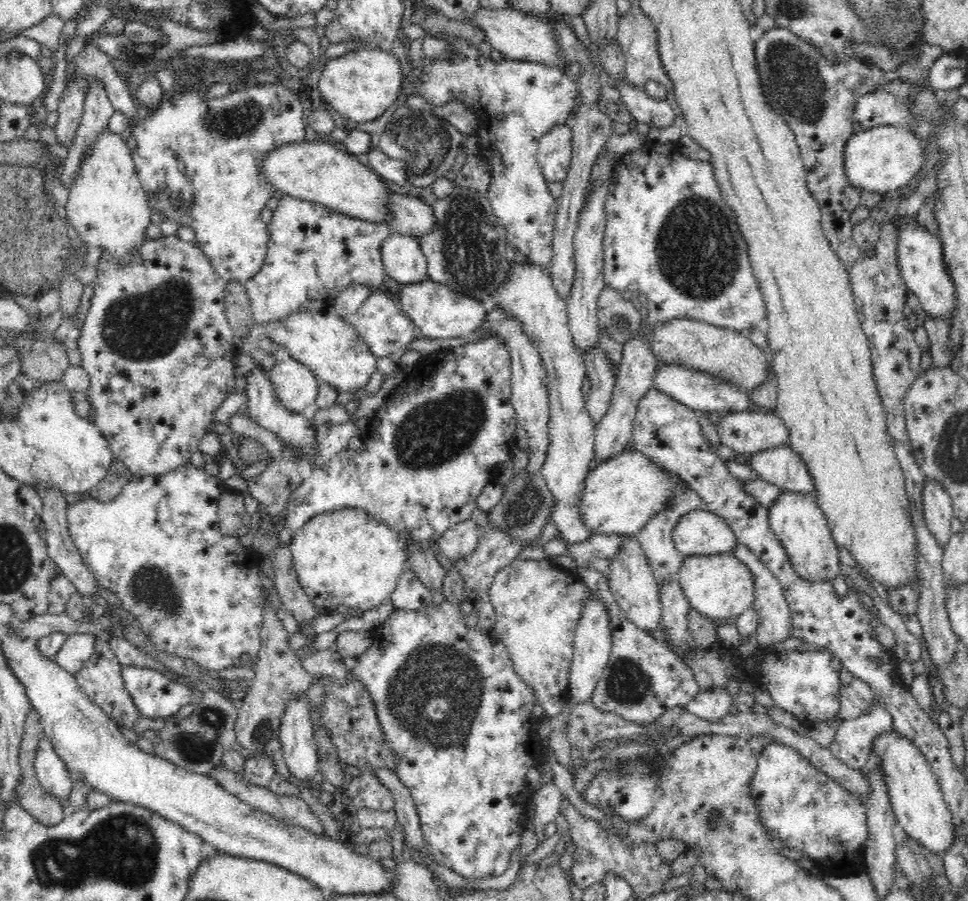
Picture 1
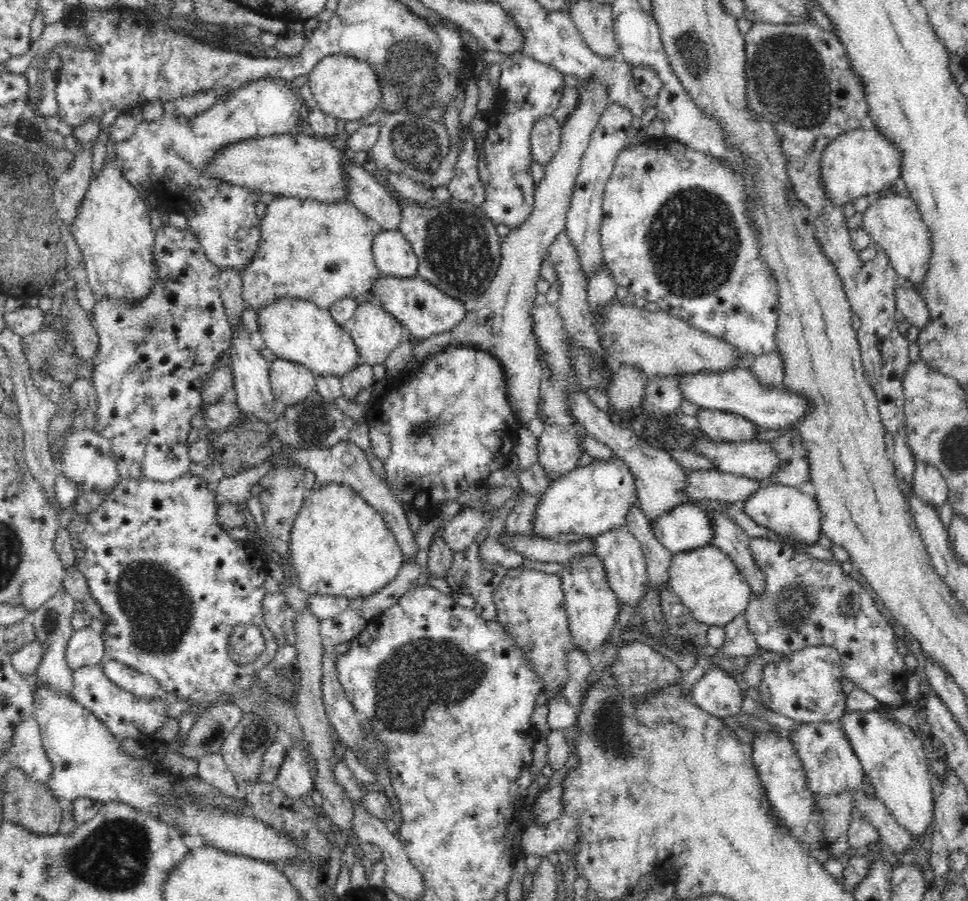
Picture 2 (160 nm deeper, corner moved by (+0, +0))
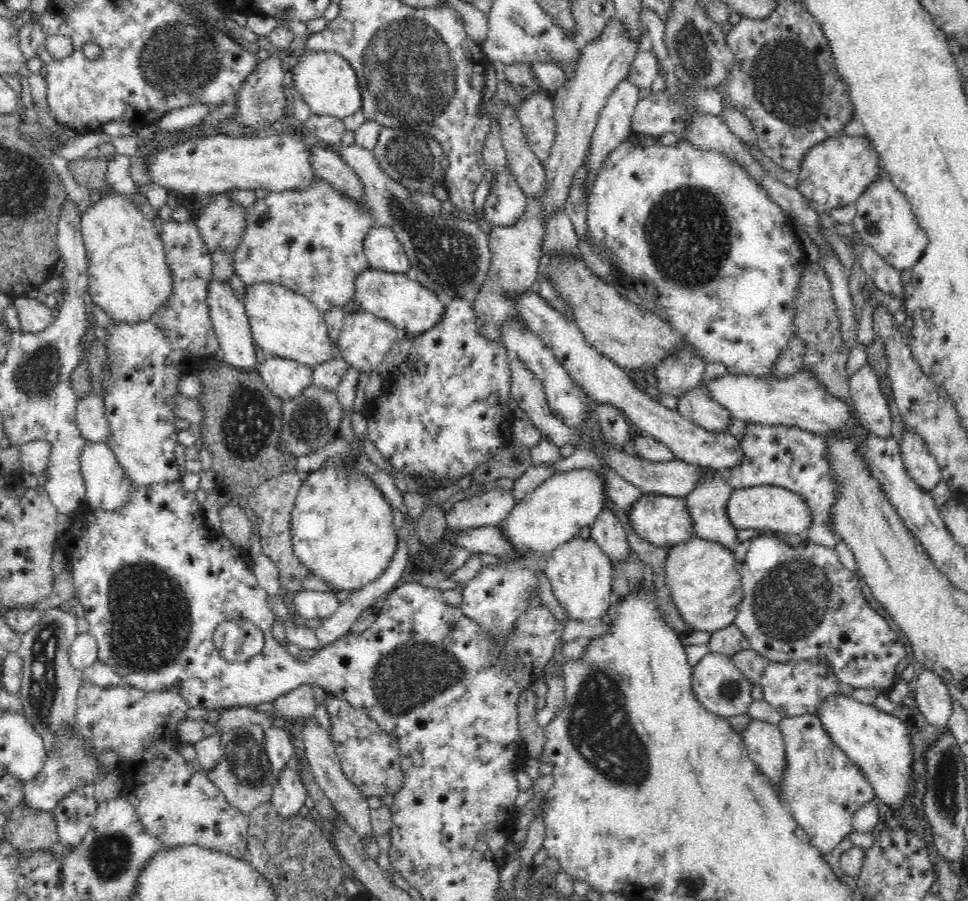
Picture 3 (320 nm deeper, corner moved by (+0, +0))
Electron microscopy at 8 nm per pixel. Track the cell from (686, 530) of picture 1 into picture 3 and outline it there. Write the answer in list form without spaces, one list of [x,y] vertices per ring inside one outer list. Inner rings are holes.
[[[648,493],[640,496],[633,504],[630,514],[624,520],[632,525],[640,538],[652,544],[670,548],[696,535],[690,513],[686,509],[686,499]]]

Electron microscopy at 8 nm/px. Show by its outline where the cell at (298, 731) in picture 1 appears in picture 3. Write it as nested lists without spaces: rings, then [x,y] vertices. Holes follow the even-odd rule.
[[[286,768],[277,777],[277,783],[271,794],[274,810],[277,810],[282,818],[294,818],[309,795],[301,779],[301,773]]]

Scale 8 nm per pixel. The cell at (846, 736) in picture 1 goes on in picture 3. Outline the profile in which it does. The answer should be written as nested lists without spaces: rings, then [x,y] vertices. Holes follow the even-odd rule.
[[[817,715],[786,717],[778,725],[785,742],[786,768],[779,784],[779,797],[791,811],[800,828],[810,837],[811,843],[824,855],[834,850],[843,838],[853,831],[853,814],[861,807],[874,800],[872,783],[864,776],[855,762],[842,752],[822,727]]]

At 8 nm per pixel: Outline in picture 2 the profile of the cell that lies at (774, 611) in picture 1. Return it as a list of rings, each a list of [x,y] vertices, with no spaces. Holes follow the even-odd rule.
[[[709,512],[709,516],[714,525],[711,544],[728,555],[745,576],[745,580],[753,591],[752,598],[754,596],[760,598],[766,588],[766,576],[752,558],[749,547],[750,537],[736,522],[732,521],[728,514]]]

